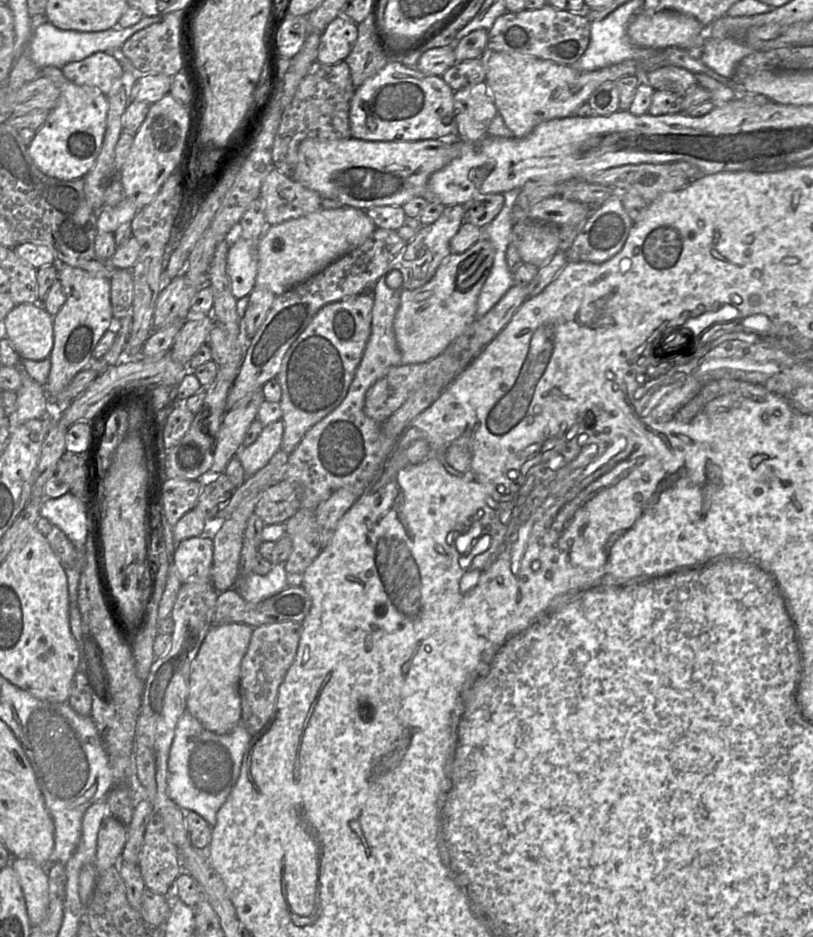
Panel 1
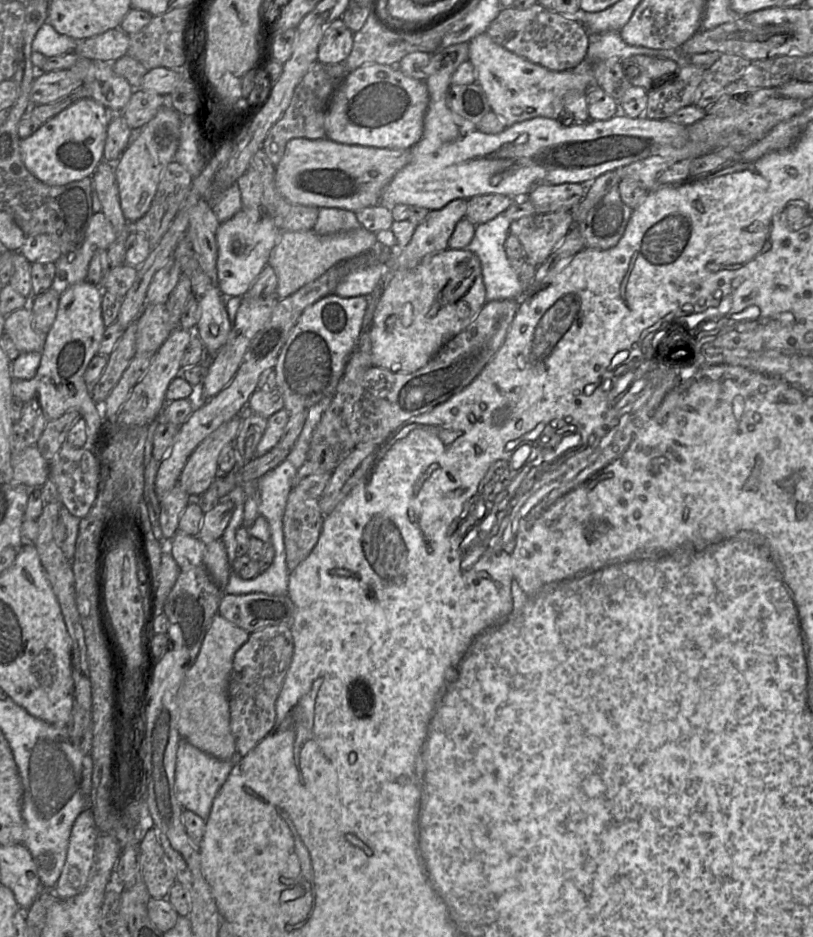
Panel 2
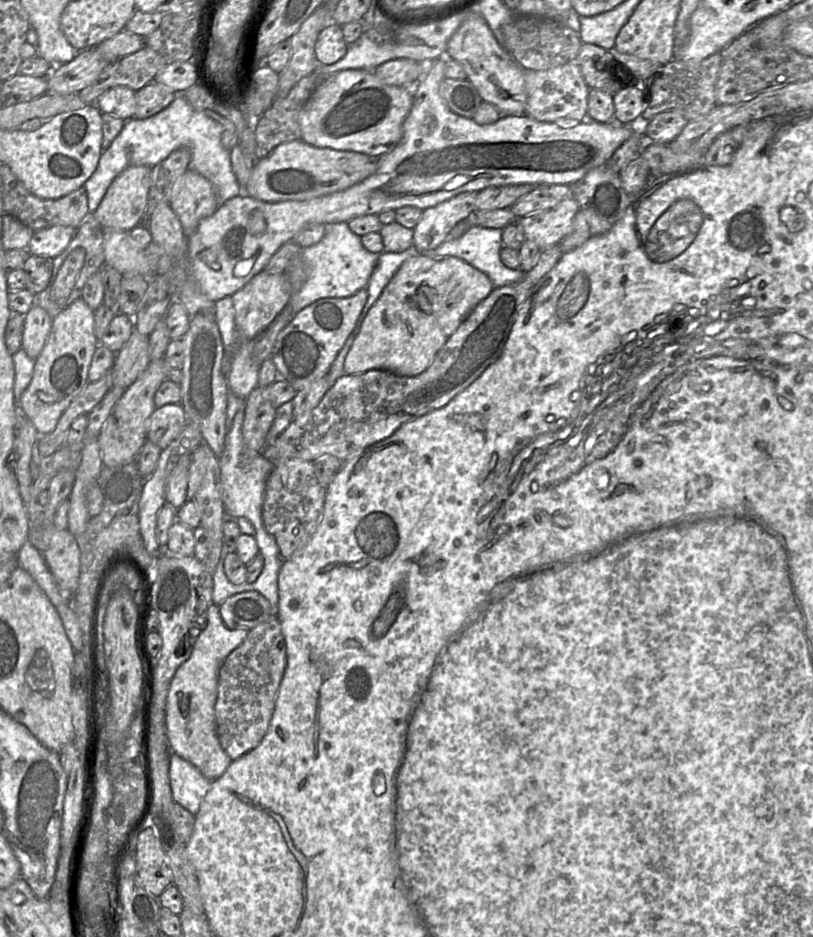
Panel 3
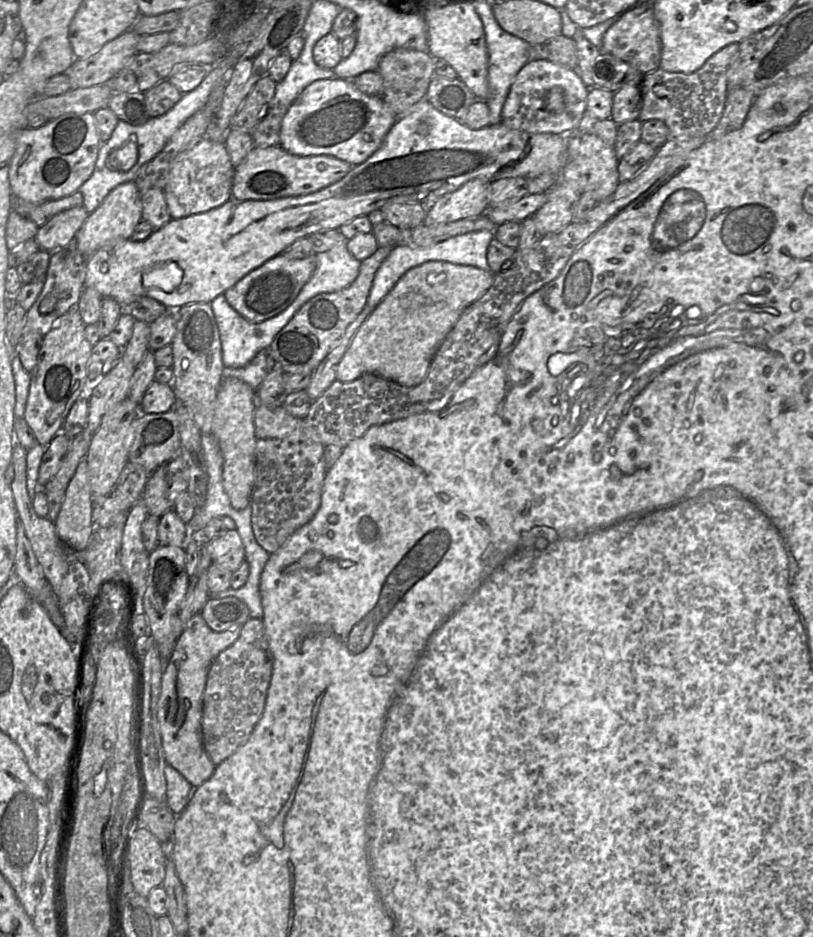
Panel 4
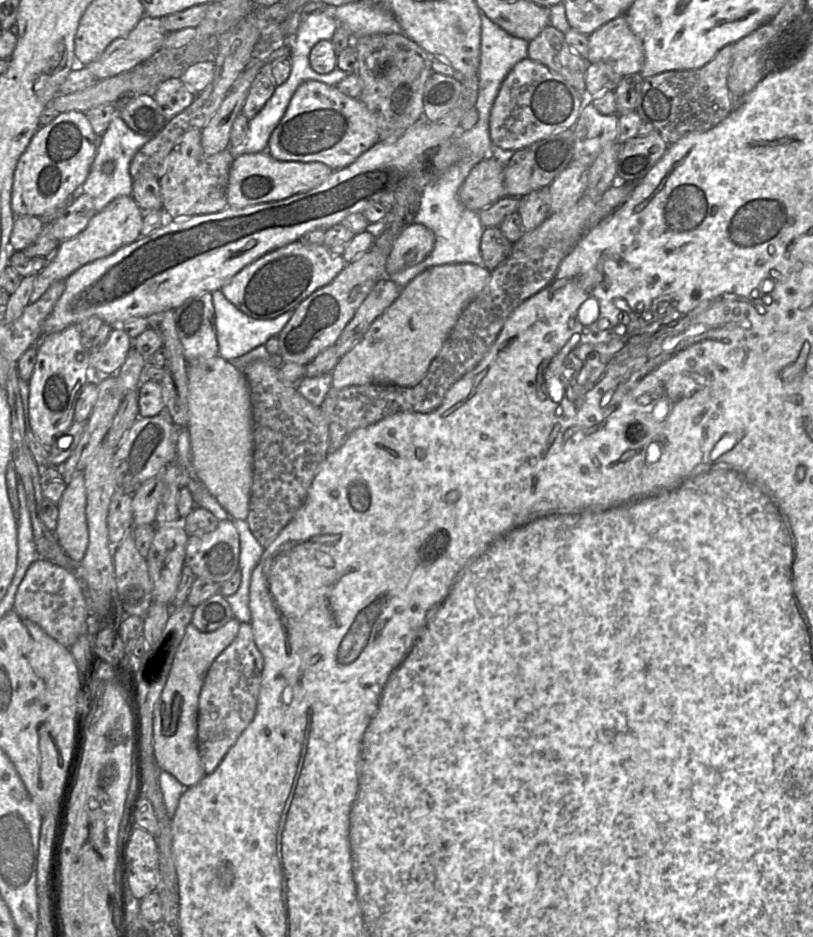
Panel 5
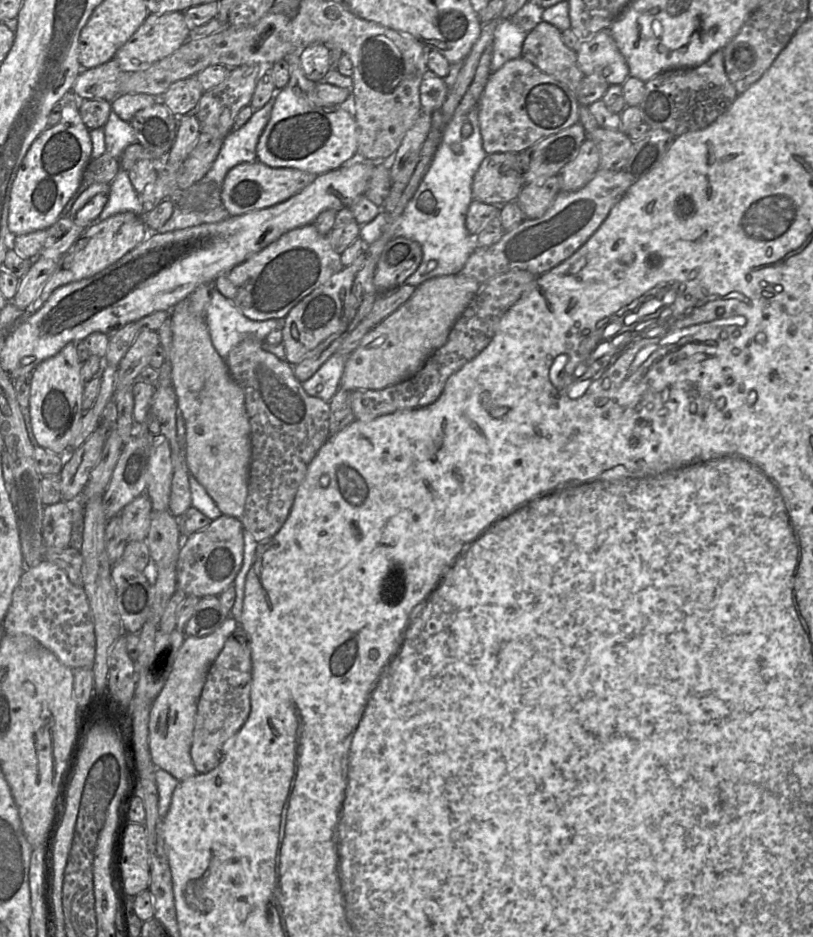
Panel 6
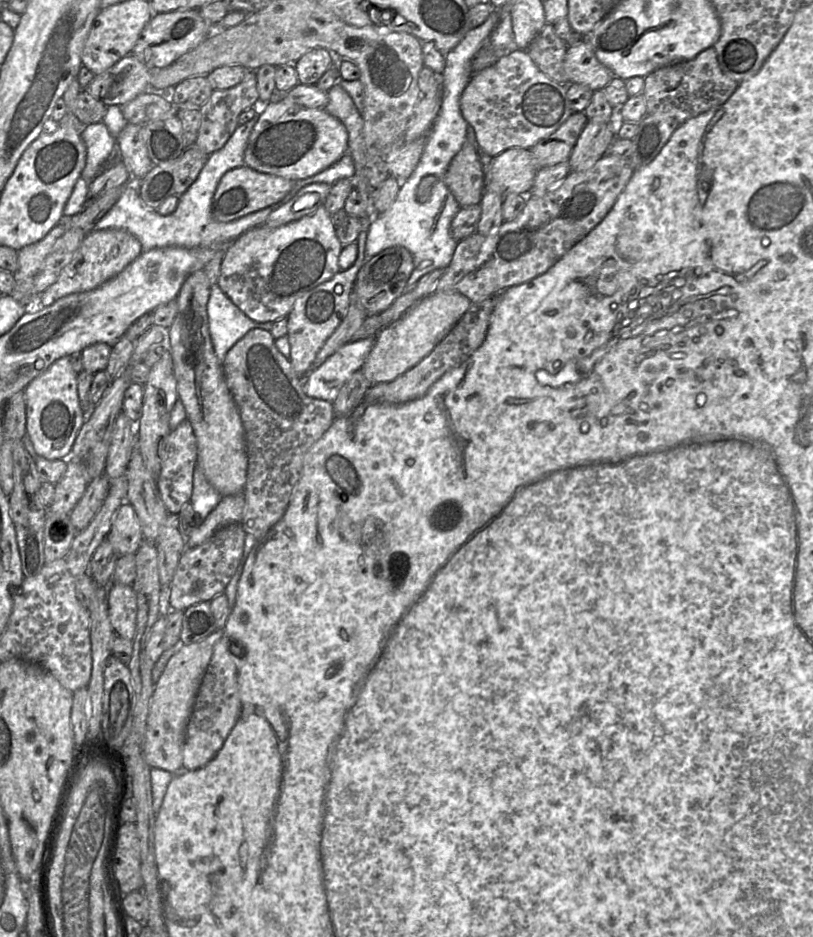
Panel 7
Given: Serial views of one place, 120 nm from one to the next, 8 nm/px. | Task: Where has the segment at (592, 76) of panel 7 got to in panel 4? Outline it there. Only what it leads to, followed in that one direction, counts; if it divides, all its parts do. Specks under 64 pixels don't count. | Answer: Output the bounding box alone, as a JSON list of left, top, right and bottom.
[601,1,661,74]

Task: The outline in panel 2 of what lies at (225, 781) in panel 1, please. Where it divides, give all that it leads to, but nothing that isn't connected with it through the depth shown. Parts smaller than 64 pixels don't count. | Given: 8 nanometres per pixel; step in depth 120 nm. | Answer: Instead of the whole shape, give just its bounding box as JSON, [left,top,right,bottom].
[175,739,235,820]

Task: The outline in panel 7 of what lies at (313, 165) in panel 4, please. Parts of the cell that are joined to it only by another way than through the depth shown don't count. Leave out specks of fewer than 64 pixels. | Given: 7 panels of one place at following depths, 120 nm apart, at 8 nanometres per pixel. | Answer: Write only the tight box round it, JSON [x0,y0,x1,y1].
[211,166,295,222]

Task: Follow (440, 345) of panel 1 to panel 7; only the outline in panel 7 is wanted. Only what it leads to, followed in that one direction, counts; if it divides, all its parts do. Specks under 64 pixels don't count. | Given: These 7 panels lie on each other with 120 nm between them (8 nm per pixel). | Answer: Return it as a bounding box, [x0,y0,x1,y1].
[360,292,471,385]

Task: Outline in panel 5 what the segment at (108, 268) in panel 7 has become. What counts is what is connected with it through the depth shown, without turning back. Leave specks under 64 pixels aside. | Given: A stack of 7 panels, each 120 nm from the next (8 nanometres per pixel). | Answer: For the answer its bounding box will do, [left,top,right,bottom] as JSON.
[29,195,144,303]

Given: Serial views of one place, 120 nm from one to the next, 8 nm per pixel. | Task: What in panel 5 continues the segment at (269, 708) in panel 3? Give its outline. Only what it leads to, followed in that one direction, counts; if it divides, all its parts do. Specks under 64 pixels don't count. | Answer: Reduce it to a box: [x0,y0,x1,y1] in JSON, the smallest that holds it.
[198,623,264,774]

